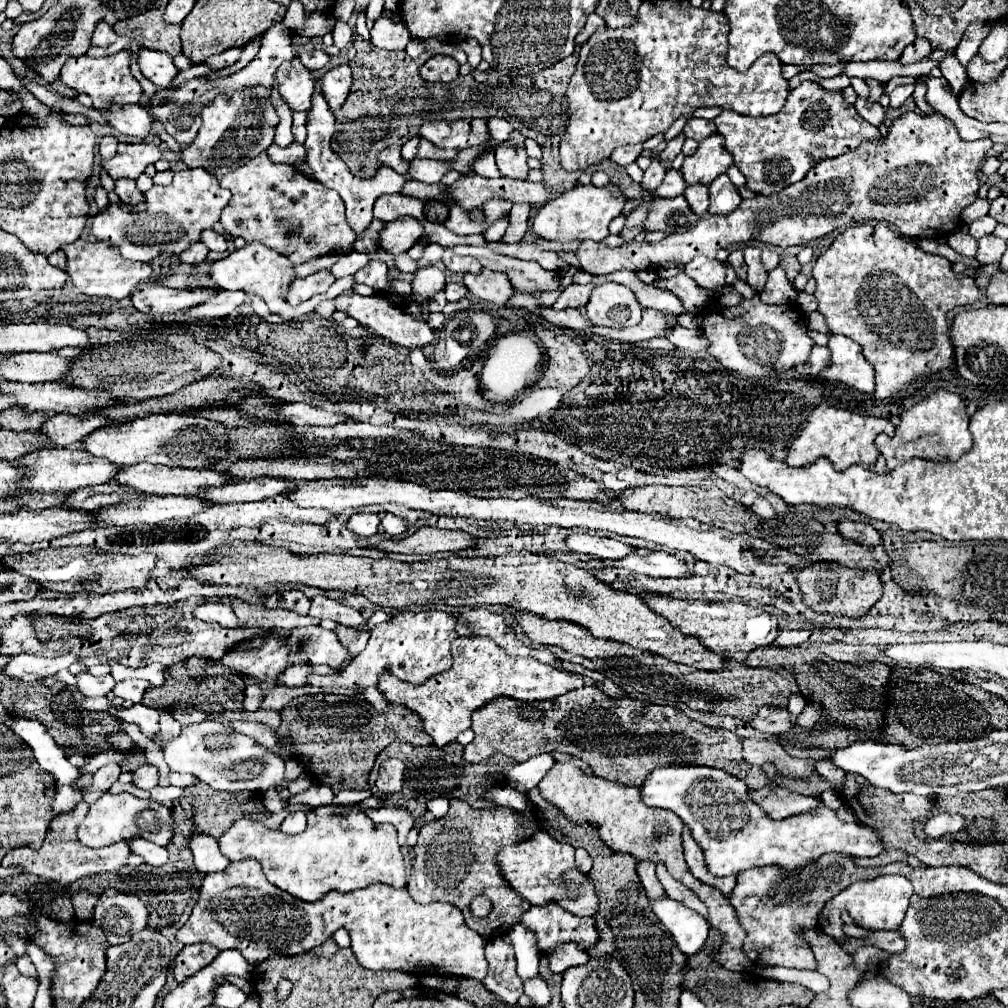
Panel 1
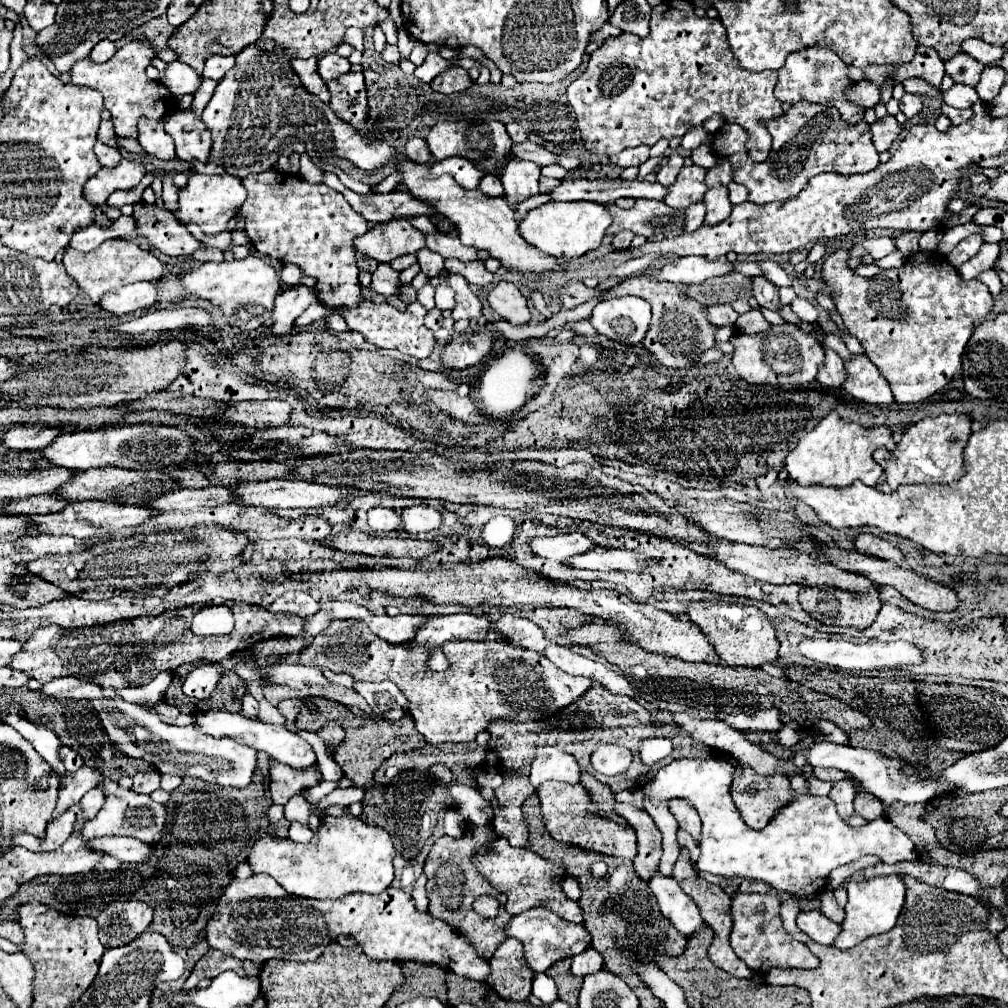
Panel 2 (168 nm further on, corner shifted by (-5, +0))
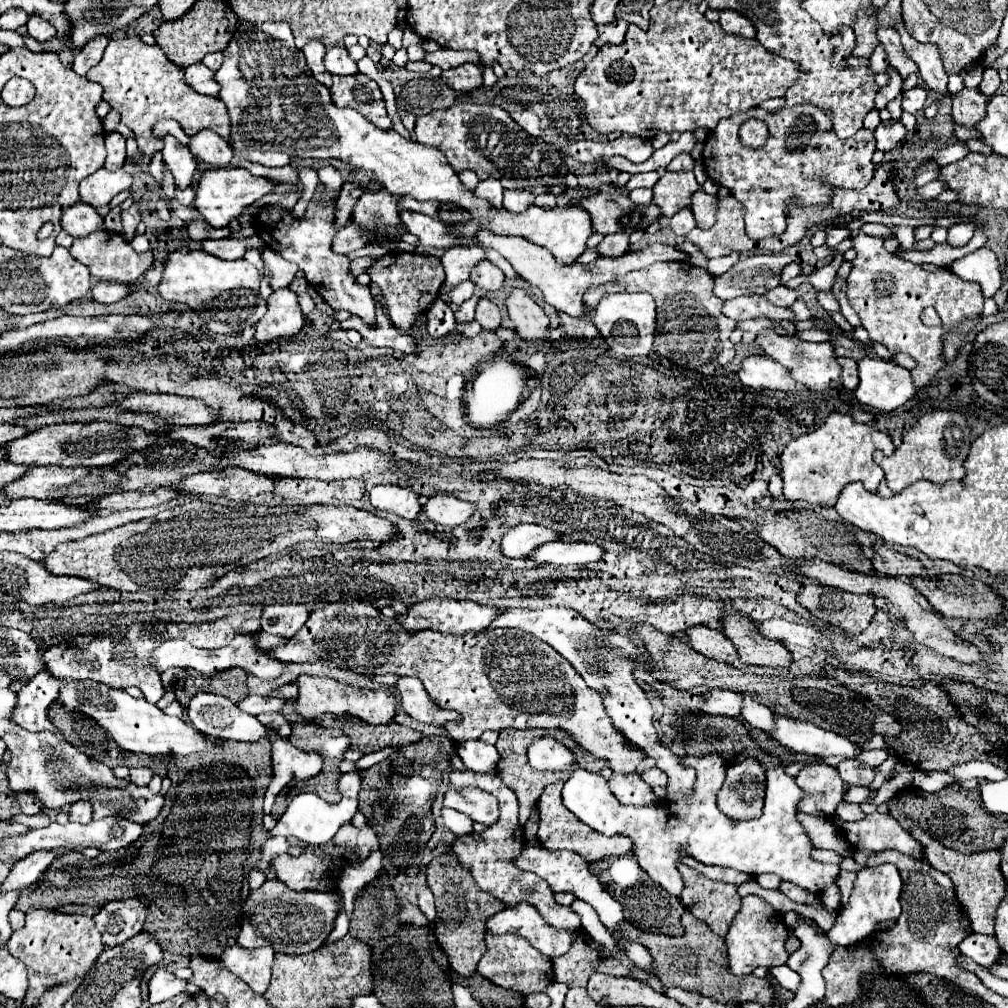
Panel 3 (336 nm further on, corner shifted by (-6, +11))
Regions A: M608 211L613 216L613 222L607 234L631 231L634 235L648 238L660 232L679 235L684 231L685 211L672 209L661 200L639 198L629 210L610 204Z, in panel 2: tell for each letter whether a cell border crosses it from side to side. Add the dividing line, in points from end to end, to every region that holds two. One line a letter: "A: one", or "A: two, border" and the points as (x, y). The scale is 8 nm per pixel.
A: one

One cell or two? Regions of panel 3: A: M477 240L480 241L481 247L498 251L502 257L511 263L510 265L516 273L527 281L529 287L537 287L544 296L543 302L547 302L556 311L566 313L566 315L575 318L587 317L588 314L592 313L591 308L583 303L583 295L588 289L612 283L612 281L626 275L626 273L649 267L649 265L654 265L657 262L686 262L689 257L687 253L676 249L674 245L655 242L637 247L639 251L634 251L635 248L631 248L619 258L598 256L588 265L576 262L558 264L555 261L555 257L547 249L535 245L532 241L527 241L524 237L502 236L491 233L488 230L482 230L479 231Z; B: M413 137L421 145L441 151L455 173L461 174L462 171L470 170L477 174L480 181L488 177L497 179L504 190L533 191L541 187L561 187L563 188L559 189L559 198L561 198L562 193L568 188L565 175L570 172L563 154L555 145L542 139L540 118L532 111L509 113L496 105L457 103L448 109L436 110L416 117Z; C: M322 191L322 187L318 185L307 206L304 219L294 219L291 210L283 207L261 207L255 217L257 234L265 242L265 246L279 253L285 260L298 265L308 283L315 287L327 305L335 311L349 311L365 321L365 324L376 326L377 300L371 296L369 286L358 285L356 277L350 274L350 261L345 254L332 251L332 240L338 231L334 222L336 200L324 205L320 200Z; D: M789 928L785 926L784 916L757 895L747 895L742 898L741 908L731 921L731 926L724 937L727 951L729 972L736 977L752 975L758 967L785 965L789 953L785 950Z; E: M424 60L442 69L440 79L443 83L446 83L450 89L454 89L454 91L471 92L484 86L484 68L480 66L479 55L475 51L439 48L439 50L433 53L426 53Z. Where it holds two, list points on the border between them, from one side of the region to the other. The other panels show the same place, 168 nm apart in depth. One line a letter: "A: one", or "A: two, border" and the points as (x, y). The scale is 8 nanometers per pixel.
A: one
B: two, border (510, 113), (510, 116), (527, 132), (533, 136), (541, 136)
C: one
D: one
E: two, border (478, 64), (466, 61), (442, 71)

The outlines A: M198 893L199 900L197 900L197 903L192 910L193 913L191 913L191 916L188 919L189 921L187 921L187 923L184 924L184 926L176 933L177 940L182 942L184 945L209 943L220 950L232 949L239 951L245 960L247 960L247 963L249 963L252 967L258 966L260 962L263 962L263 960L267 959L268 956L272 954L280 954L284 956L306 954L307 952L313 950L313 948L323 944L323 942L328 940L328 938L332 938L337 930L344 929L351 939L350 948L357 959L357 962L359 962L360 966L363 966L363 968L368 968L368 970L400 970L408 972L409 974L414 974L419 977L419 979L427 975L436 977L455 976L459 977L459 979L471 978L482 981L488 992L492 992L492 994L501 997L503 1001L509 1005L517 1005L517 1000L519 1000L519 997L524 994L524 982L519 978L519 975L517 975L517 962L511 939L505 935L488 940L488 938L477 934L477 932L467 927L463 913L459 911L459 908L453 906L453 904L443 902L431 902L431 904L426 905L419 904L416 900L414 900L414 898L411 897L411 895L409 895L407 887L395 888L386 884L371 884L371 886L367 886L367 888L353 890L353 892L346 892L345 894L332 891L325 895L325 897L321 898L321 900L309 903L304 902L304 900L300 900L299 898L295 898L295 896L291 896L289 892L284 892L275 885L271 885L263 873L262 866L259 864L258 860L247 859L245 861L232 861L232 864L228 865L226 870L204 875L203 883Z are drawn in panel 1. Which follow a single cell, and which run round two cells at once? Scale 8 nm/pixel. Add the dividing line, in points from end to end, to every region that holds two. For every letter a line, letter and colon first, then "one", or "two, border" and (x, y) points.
A: two, border (488, 940), (483, 951), (487, 970), (482, 981)

